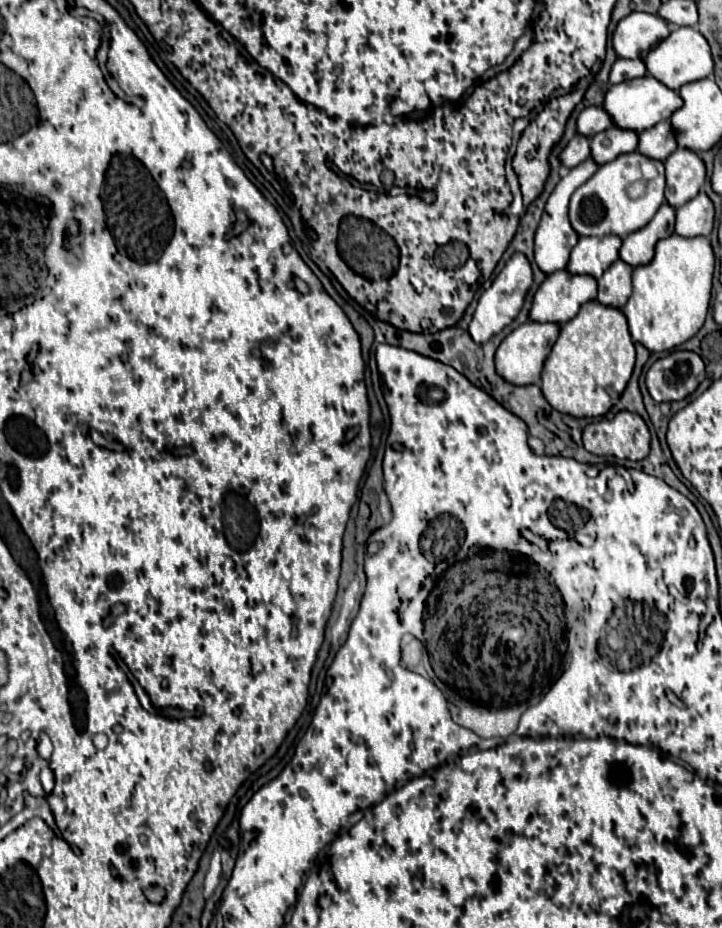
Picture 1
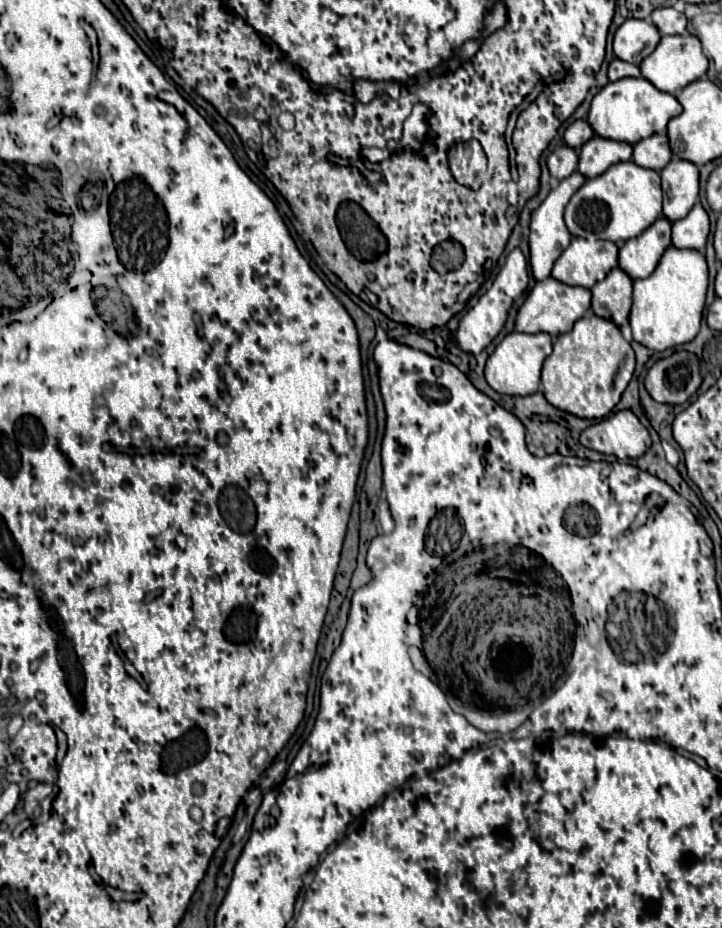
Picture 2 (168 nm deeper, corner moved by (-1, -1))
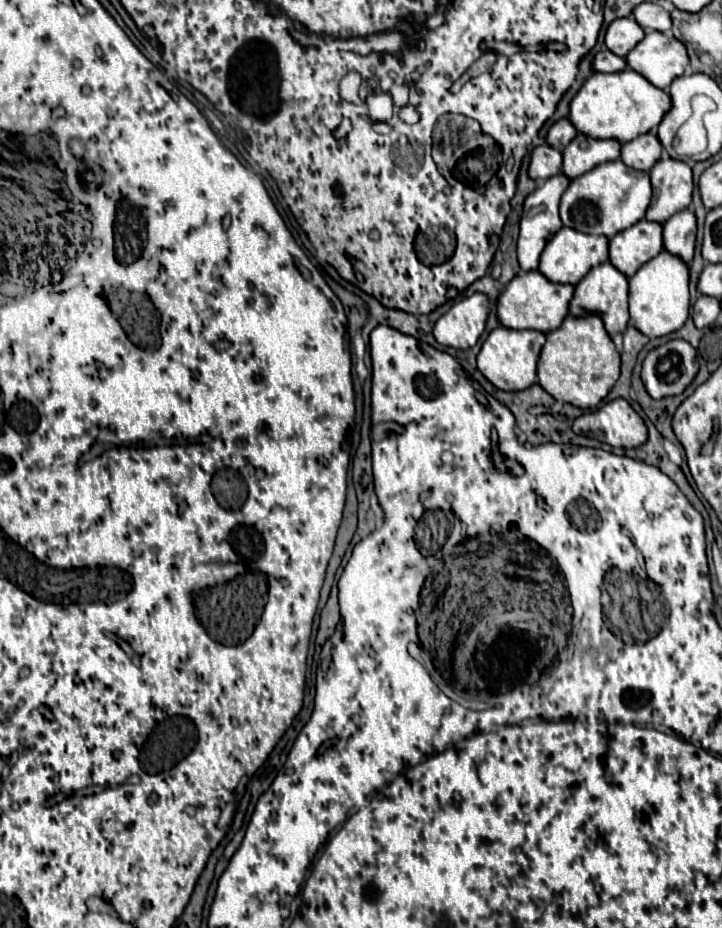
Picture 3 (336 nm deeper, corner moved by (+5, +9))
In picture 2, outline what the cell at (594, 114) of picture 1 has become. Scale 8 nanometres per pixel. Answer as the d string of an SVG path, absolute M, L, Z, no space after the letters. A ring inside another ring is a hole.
M579 119L579 121L575 121L575 123L571 123L571 125L567 127L567 131L565 131L565 135L563 135L563 141L565 141L567 147L579 149L579 147L583 147L583 143L587 143L591 137L593 137L593 129L589 127L587 121Z

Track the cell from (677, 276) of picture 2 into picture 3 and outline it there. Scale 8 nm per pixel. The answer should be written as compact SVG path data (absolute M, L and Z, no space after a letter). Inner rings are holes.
M663 249L629 277L629 315L631 325L647 337L663 337L681 329L689 317L689 265Z

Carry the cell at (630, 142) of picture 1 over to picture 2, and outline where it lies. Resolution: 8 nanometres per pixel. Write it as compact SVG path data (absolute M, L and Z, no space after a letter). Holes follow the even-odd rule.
M593 137L589 139L581 149L579 149L579 167L577 171L591 179L607 171L607 167L629 161L633 153L633 147L629 143L611 143L611 139L599 139Z

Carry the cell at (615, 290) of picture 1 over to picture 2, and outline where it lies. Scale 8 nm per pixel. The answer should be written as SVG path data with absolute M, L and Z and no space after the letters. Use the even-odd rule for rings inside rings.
M615 267L603 281L591 287L591 311L597 317L613 321L617 327L629 323L631 311L631 285L627 273Z

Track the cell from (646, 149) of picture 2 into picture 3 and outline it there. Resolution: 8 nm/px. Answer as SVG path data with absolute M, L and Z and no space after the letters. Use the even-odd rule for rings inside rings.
M645 133L621 147L621 161L633 169L649 171L663 153L663 145L655 133Z

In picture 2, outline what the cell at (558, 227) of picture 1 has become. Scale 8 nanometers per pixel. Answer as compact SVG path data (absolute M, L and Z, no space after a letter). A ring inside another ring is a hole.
M575 171L571 177L563 179L549 195L547 199L531 213L531 233L529 233L529 249L531 249L531 257L529 257L529 265L533 271L535 281L547 279L551 275L551 267L555 263L555 259L567 249L569 241L571 241L571 233L565 227L563 221L563 209L569 203L571 195L585 183L585 177L579 175L579 171Z

